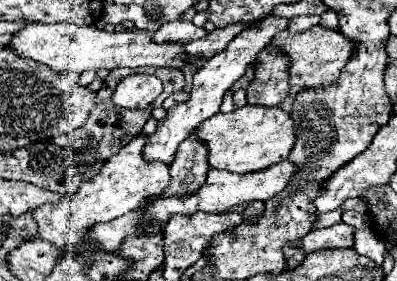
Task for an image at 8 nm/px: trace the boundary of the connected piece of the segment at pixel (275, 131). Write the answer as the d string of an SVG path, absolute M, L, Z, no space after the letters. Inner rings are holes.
M250 106L236 108L228 114L216 114L204 120L198 130L194 132L198 142L202 142L208 150L208 164L210 168L228 170L228 172L256 172L264 170L272 164L278 164L288 158L296 138L294 138L294 122L286 112L280 108L264 108L264 106Z

